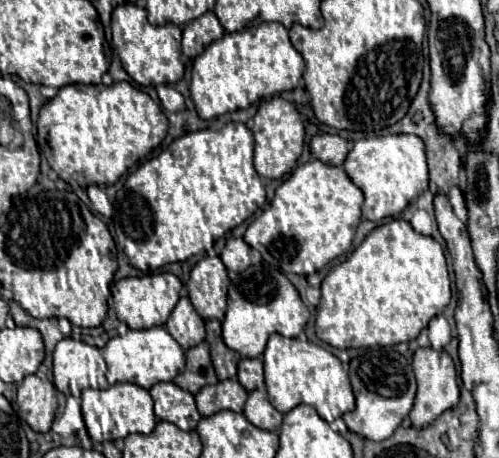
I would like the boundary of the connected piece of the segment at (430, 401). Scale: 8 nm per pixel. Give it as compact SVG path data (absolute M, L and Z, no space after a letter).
M417 348L417 352L413 354L413 372L417 376L417 396L409 412L409 418L415 428L421 428L433 422L433 418L441 416L445 410L453 408L459 402L459 386L457 386L455 364L445 350Z

